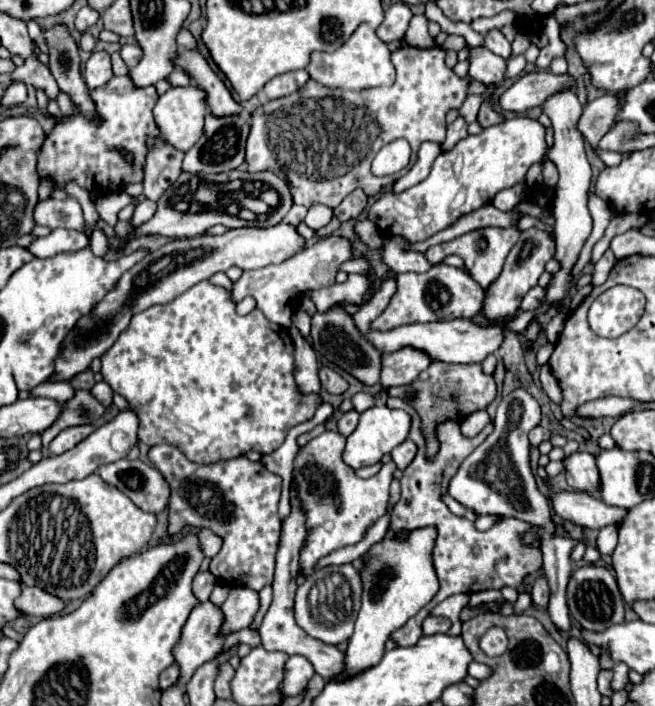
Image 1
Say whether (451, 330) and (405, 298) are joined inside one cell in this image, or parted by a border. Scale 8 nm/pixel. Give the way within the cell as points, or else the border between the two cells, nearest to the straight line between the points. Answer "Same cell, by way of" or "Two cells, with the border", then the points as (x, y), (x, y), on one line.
Two cells, with the border (381, 330), (390, 330), (394, 329), (394, 327), (407, 325), (408, 323), (413, 322), (427, 323), (434, 321), (451, 321), (454, 319), (470, 319)

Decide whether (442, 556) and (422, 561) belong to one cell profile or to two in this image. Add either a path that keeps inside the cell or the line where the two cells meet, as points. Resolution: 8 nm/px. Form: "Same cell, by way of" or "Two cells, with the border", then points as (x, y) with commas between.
Two cells, with the border (436, 530), (437, 535), (436, 540), (433, 542), (432, 561), (434, 571), (436, 572), (437, 580), (439, 581), (439, 586)

